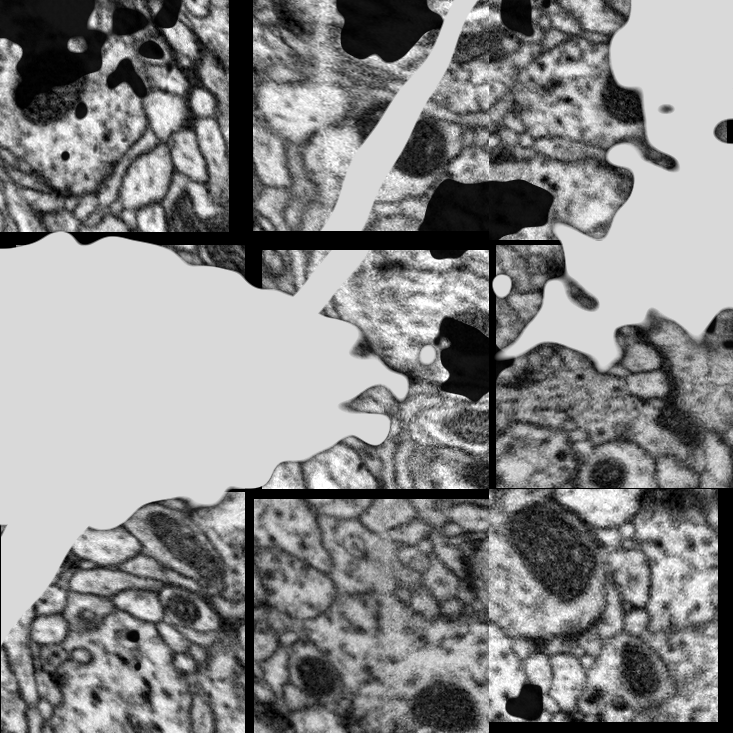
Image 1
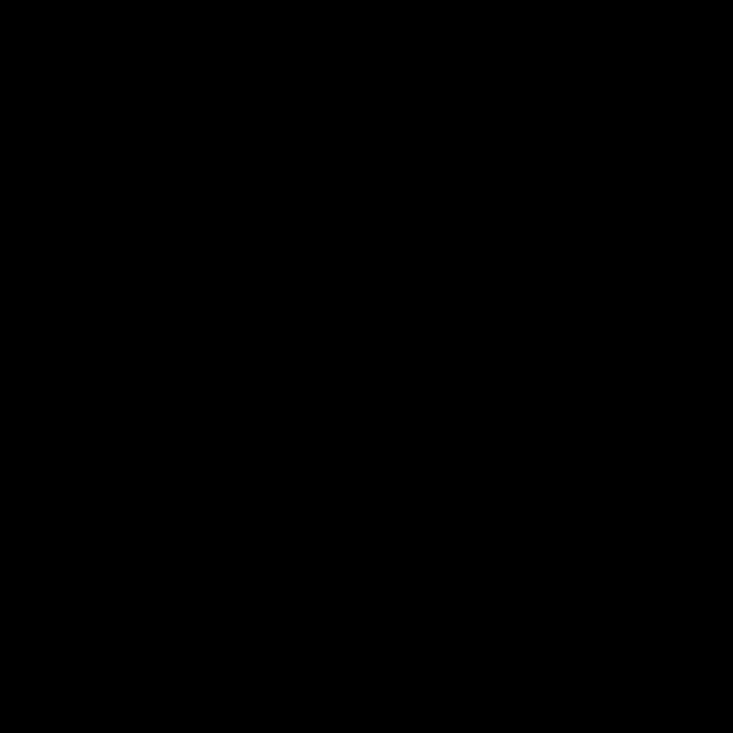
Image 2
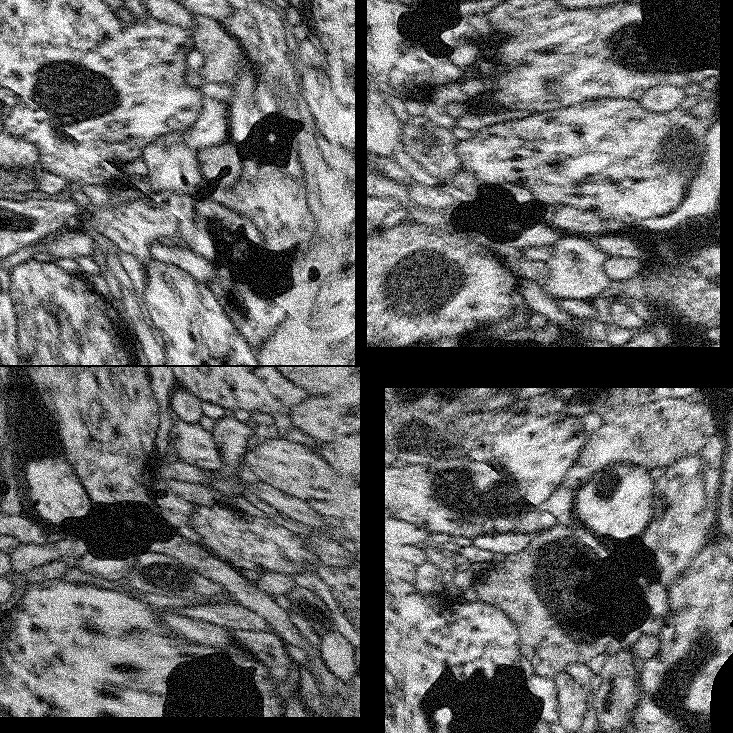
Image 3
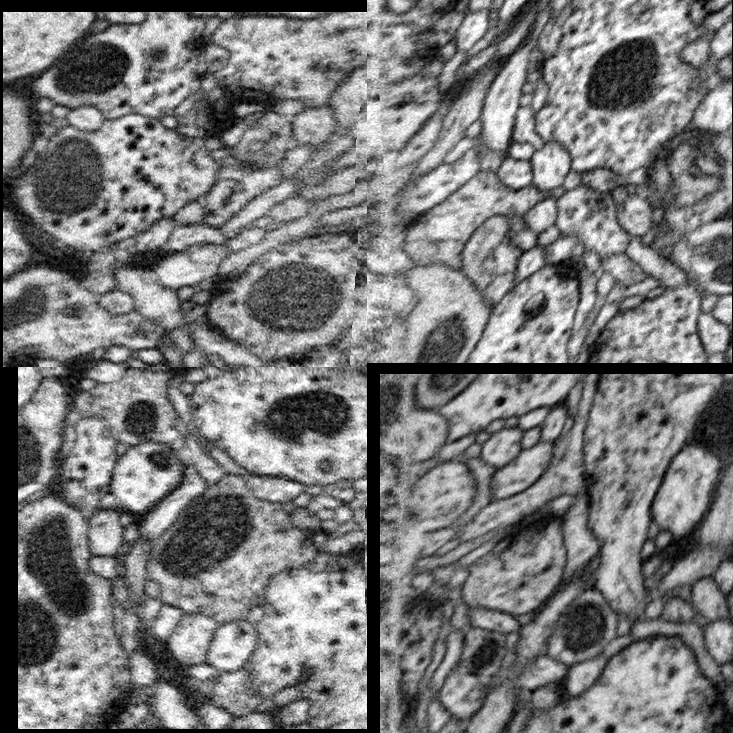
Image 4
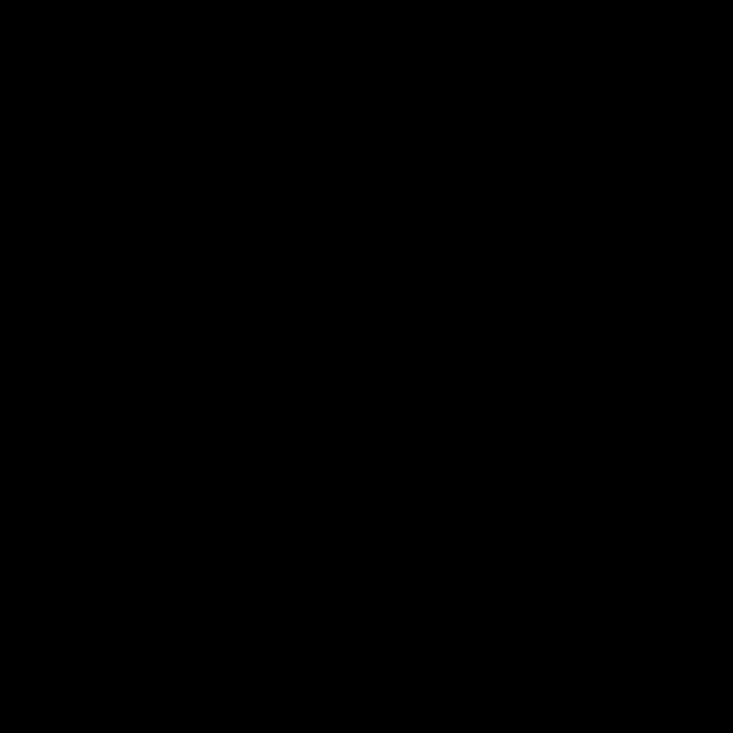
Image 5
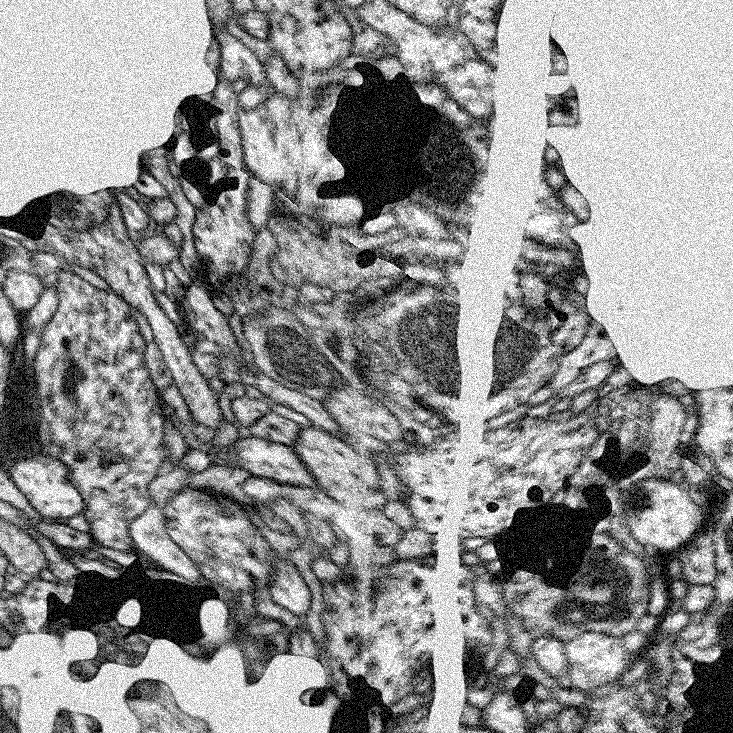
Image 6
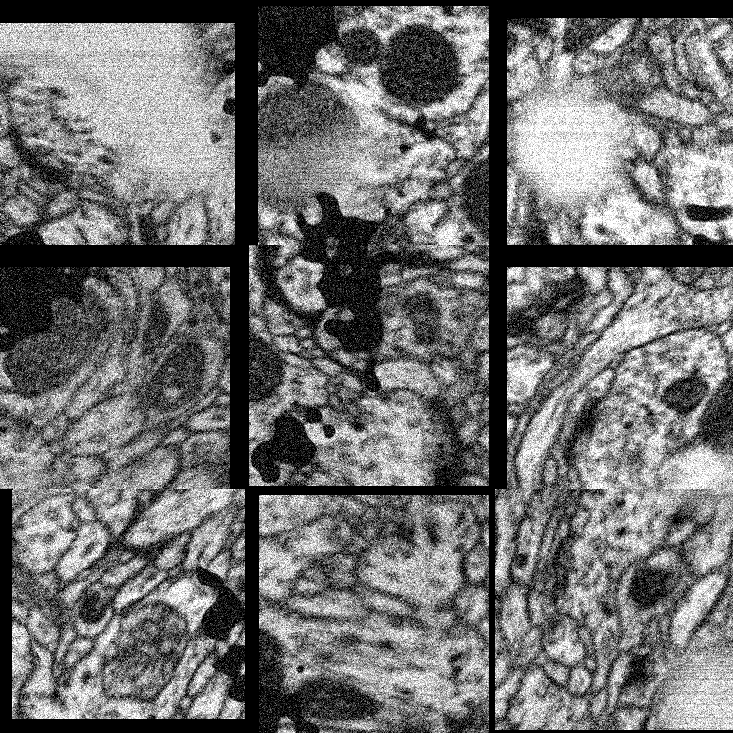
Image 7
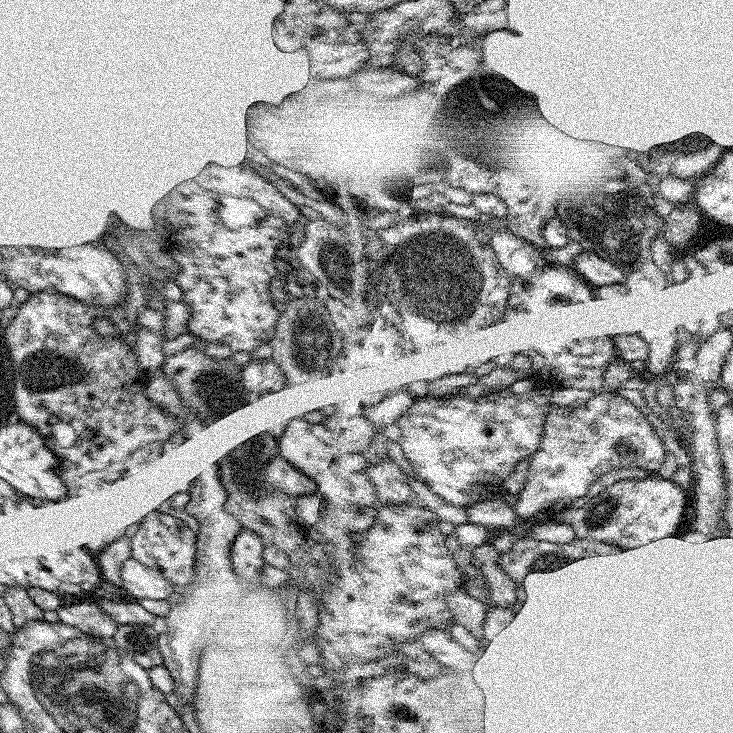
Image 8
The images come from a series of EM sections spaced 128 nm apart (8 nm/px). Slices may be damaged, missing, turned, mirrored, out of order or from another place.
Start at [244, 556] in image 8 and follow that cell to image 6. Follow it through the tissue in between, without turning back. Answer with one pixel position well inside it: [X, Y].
[290, 590]

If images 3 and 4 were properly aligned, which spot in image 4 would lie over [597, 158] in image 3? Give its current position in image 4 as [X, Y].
[137, 182]

